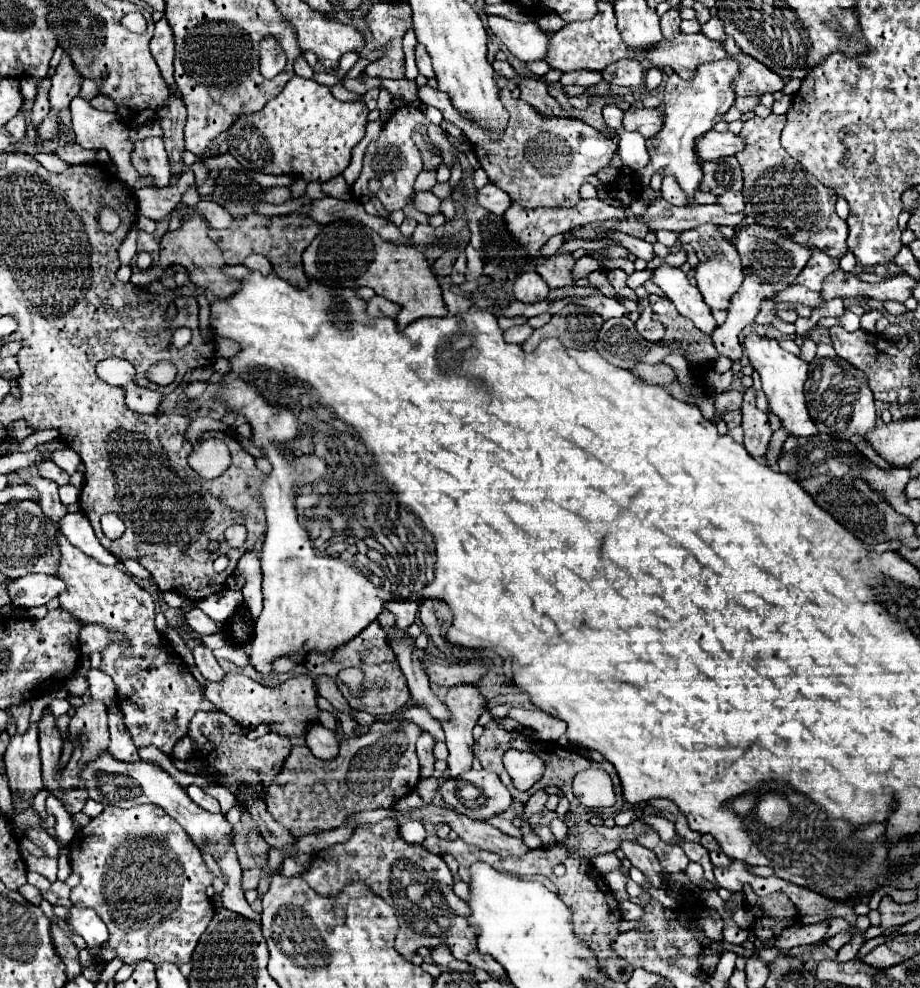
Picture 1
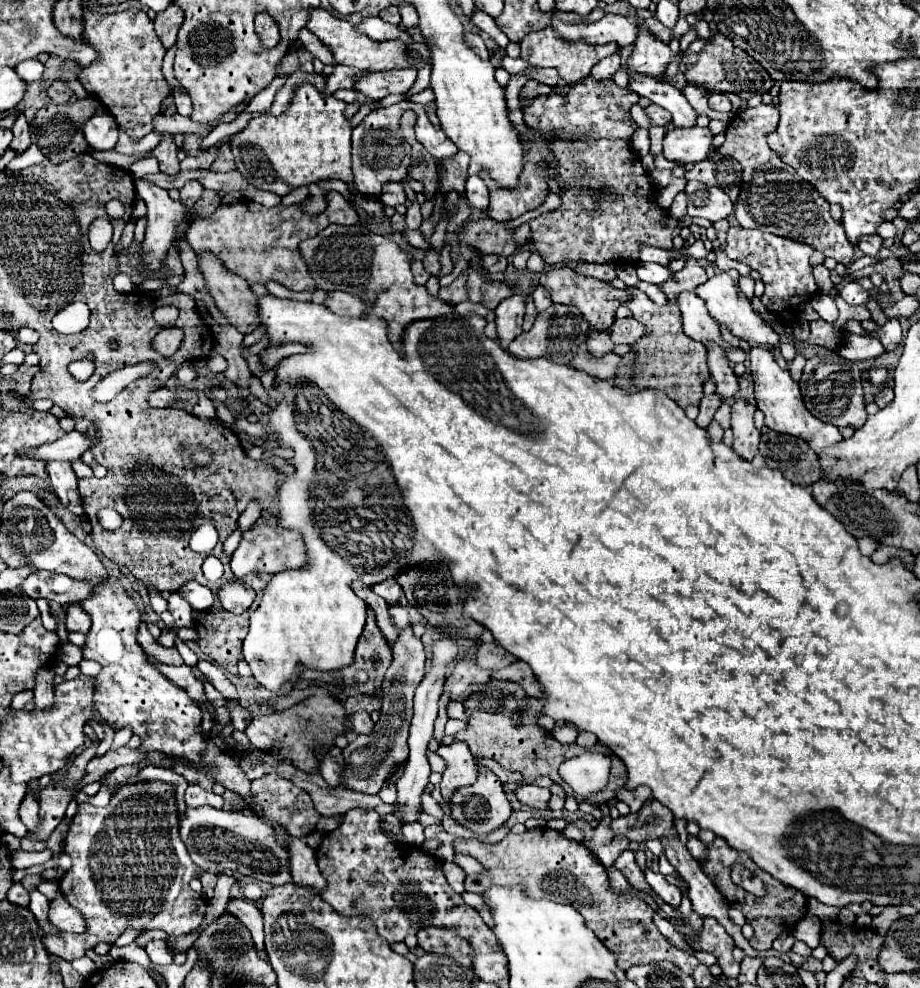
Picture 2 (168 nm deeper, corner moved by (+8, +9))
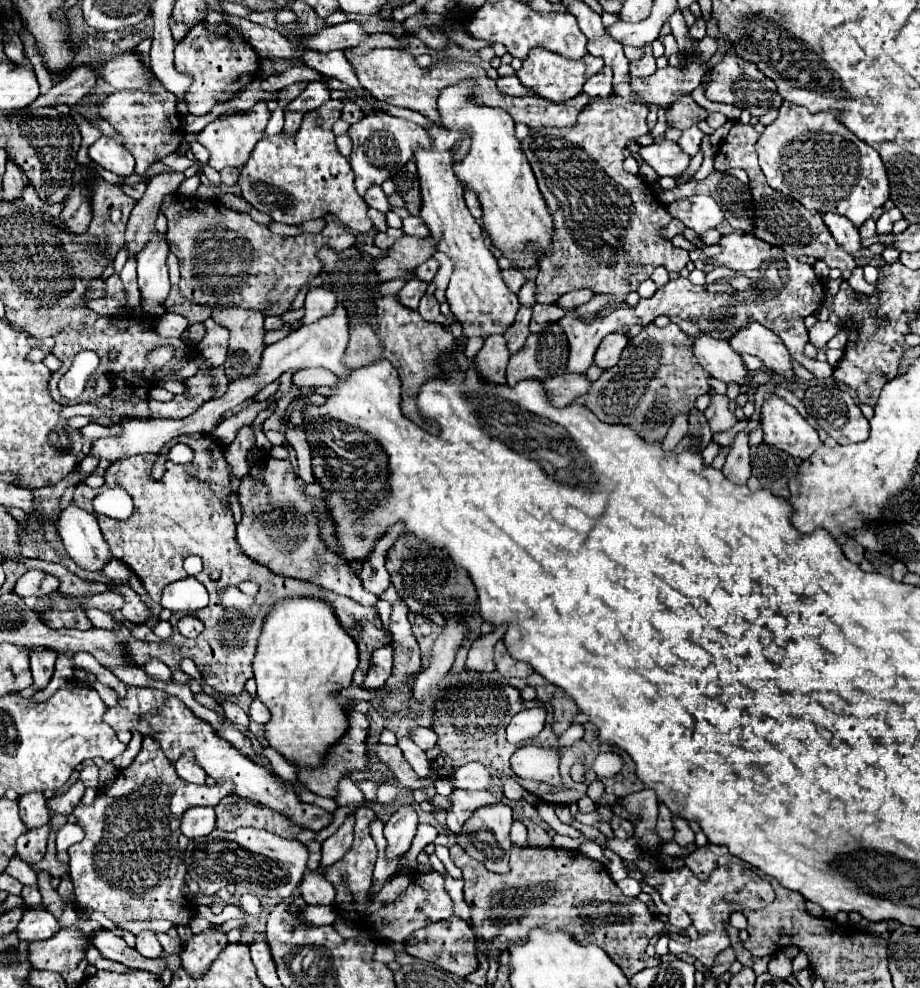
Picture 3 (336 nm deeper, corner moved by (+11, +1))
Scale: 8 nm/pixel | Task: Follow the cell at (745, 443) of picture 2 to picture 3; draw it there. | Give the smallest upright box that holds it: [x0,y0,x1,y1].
[722,432,750,484]

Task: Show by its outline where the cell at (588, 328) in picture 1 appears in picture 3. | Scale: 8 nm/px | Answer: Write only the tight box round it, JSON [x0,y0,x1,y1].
[506,324,568,386]

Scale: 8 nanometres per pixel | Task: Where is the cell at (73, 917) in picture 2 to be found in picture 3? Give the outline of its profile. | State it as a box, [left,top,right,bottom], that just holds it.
[16,910,60,942]

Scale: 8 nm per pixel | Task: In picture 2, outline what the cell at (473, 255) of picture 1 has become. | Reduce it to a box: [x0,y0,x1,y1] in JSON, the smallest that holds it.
[439,272,467,304]

